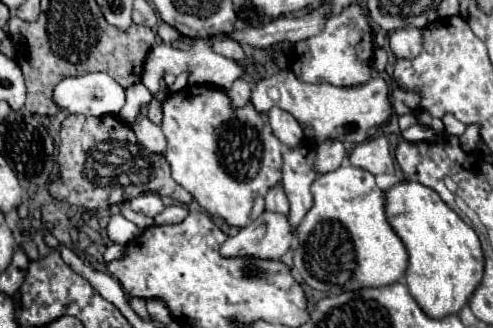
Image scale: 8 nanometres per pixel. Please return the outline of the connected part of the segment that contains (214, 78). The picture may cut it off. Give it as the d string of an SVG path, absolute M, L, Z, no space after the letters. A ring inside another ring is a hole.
M196 40L192 48L188 50L178 50L170 44L158 44L158 46L152 46L150 48L150 54L144 62L144 72L142 72L142 84L152 92L152 96L162 102L165 97L165 92L161 87L162 76L166 72L172 72L172 74L182 74L182 72L188 72L188 84L208 84L208 86L214 86L214 88L220 88L220 90L230 90L232 82L242 78L246 72L248 74L254 74L256 68L254 64L240 64L232 58L226 58L222 54L216 54L208 44L206 40Z

